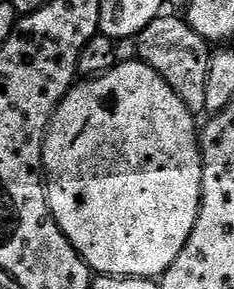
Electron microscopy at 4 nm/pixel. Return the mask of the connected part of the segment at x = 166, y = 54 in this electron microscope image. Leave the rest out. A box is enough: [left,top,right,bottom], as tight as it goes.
[135,16,210,112]

